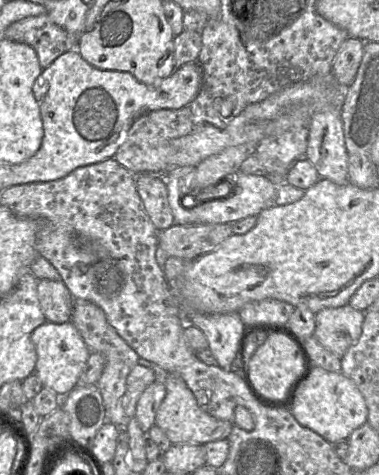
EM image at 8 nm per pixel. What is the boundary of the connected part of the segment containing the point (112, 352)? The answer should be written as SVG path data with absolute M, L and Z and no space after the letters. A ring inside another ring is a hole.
M74 299L70 321L78 329L90 351L99 352L105 357L106 365L96 385L103 398L106 410L106 421L112 422L119 428L125 428L132 418L128 418L123 411L122 397L126 391L127 377L132 368L138 364L140 359L139 355L118 334L115 328L109 324L104 311L88 300Z

